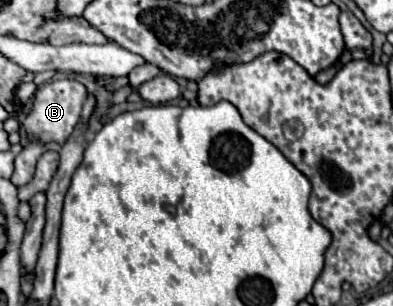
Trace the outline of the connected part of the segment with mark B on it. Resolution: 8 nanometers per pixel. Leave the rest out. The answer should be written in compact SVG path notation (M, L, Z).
M64 78L64 80L48 82L36 92L32 110L26 114L26 120L24 120L26 130L30 134L36 134L38 142L64 142L74 132L76 124L80 122L80 114L82 114L86 96L88 96L86 88L76 80Z

